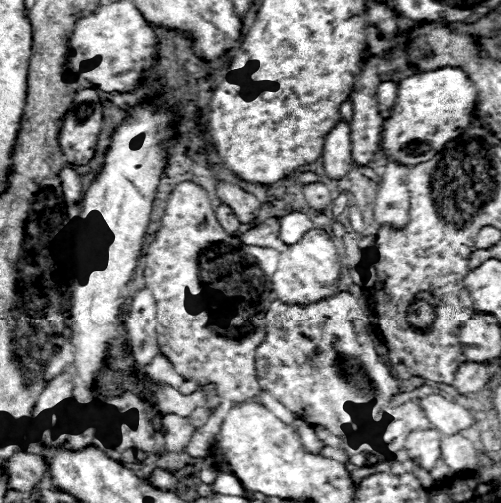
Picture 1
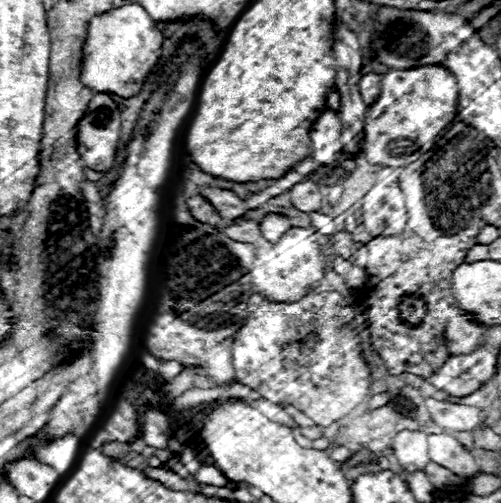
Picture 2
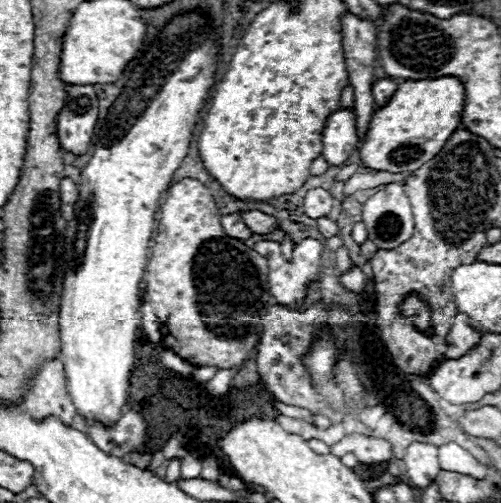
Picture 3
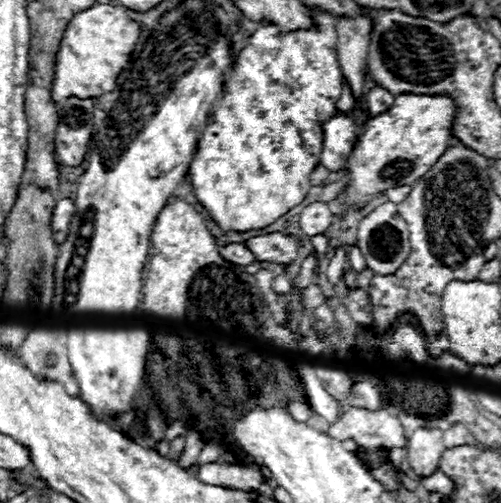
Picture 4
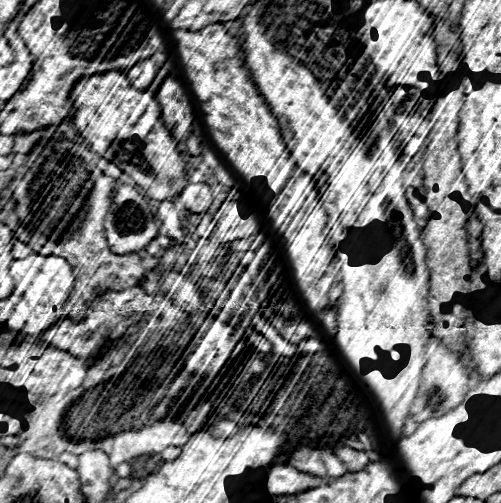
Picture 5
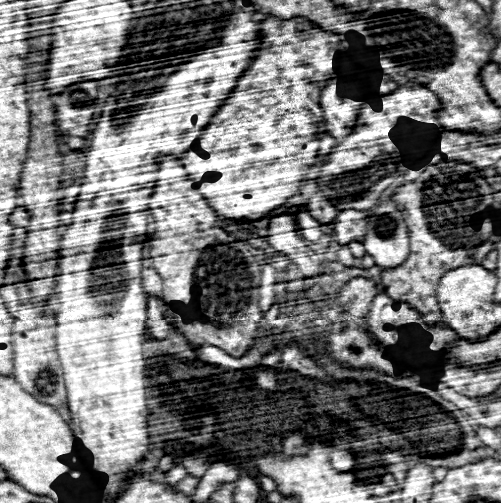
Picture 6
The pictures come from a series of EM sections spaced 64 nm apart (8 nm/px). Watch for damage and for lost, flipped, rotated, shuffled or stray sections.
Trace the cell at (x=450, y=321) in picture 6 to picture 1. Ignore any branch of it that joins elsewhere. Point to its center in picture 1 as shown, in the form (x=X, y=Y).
(x=497, y=290)

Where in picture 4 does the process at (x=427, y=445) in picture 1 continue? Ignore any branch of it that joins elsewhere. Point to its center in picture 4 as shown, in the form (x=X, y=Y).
(x=425, y=448)

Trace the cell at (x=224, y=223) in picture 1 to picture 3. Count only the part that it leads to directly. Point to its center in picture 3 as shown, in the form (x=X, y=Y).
(x=232, y=225)

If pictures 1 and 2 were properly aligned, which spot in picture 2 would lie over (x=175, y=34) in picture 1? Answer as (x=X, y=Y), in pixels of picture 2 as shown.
(x=185, y=38)

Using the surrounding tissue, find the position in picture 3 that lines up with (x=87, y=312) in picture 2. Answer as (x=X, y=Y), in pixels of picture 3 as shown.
(x=59, y=299)

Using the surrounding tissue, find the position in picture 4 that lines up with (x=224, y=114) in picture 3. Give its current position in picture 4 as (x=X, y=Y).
(x=221, y=131)

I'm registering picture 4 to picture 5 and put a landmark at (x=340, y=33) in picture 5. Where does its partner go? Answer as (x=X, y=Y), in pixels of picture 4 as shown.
(x=151, y=39)

